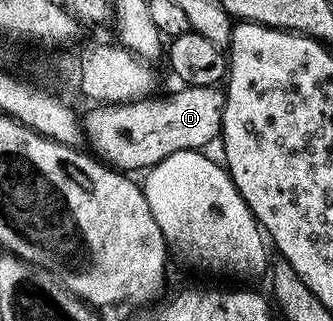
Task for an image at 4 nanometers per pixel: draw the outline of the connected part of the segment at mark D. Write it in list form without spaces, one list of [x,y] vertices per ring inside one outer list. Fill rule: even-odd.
[[[198,83],[179,89],[163,100],[147,98],[130,100],[126,104],[99,103],[91,107],[94,109],[81,117],[85,143],[94,147],[95,157],[126,174],[134,174],[137,168],[154,168],[168,158],[168,154],[205,149],[205,144],[219,139],[226,93],[221,87],[200,86]]]

